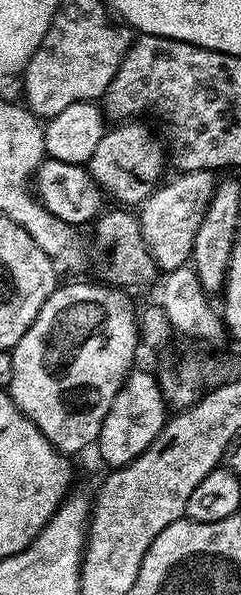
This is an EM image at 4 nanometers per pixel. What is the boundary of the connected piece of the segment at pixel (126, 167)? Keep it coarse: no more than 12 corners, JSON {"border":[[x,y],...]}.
{"border":[[142,120],[111,125],[88,169],[134,208],[163,181],[168,154]]}

